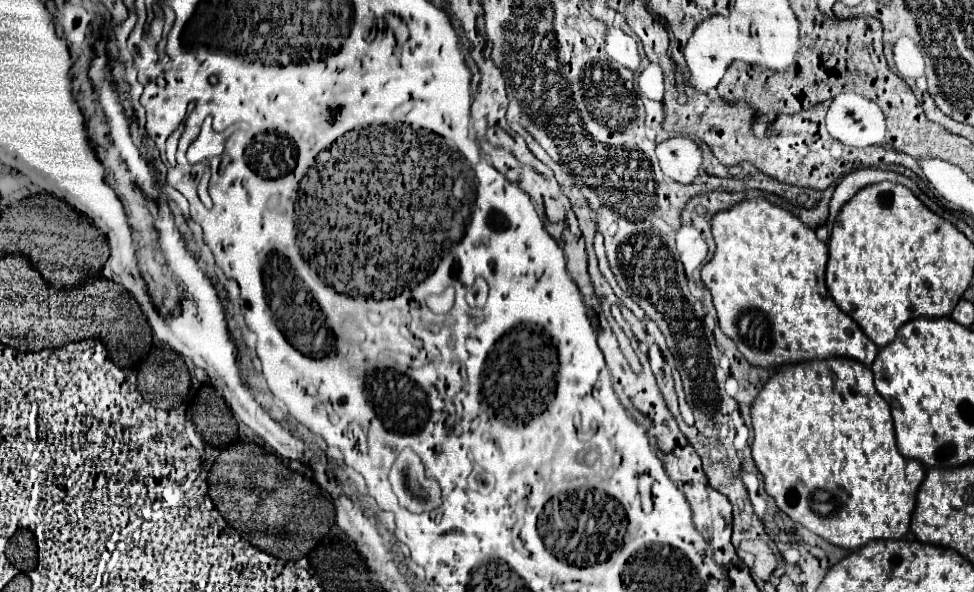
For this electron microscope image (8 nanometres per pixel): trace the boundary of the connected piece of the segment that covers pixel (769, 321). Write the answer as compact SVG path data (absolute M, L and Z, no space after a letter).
M764 198L740 202L738 206L718 212L712 218L712 234L716 240L714 258L702 268L702 282L712 292L720 328L732 338L740 354L758 368L780 368L784 364L800 364L824 358L854 358L866 366L878 354L878 346L844 314L826 288L828 246L820 242L812 228L788 210L770 204Z

